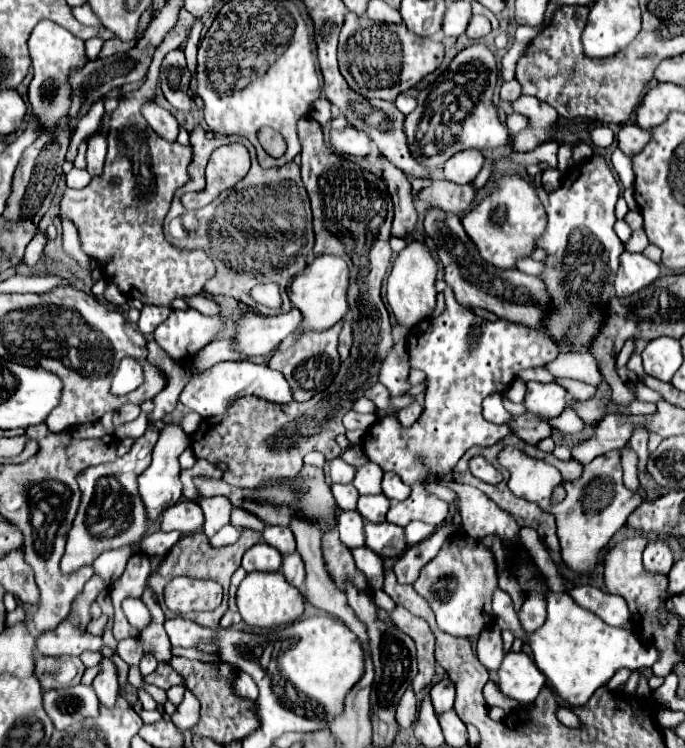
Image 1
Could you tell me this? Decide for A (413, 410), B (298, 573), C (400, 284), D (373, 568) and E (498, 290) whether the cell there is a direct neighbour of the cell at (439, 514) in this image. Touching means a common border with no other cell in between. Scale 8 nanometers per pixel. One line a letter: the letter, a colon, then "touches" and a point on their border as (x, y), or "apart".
A: touches (412, 424)
B: apart
C: touches (420, 322)
D: apart
E: touches (520, 323)

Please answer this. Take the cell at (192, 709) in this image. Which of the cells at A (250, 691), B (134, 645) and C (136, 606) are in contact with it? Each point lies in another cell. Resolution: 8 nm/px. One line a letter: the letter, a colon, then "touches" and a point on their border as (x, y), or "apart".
A: apart
B: apart
C: apart

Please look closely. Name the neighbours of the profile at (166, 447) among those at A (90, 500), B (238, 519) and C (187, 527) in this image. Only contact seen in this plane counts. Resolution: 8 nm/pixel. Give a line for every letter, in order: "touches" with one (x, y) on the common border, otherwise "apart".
A: touches (140, 474)
B: apart
C: touches (169, 506)

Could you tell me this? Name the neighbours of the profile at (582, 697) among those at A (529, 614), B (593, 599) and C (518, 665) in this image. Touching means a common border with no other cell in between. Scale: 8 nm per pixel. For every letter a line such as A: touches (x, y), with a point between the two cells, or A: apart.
A: touches (546, 614)
B: touches (596, 614)
C: touches (537, 666)

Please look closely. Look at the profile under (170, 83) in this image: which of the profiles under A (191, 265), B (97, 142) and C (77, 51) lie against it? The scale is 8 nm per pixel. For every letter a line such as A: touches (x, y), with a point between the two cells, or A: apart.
A: touches (160, 65)
B: apart
C: apart

